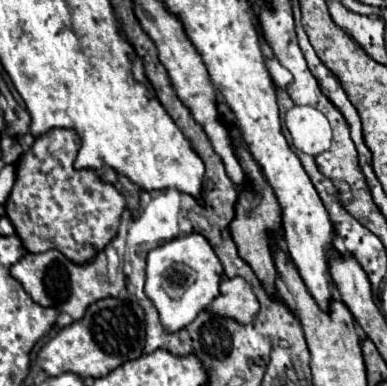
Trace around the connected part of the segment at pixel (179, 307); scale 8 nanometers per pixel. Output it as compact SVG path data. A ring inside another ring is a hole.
M189 233L189 235L181 235L177 239L171 239L159 247L155 247L149 255L147 255L147 281L145 281L145 293L147 297L153 301L153 305L157 307L159 311L159 319L165 327L165 331L179 331L183 329L185 325L189 325L199 311L207 309L207 305L211 305L211 301L219 295L219 283L221 283L221 277L223 277L223 265L219 261L219 257L215 255L215 251L211 249L209 241L201 235L201 233ZM173 263L183 263L183 265L189 265L195 273L197 273L197 279L195 283L179 297L179 299L173 299L167 295L167 291L161 287L161 273L167 271L169 265Z

